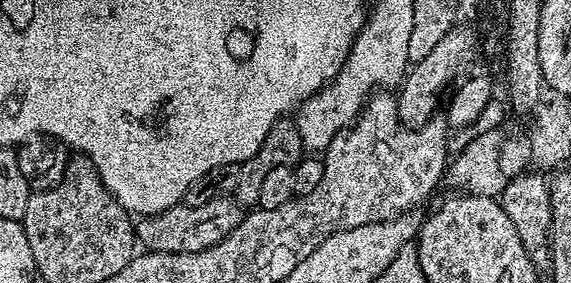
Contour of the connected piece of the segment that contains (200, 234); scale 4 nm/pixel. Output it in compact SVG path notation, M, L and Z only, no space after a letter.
M234 198L207 199L200 207L180 205L171 207L156 215L142 216L135 223L135 233L140 244L147 251L161 253L201 253L220 243L243 220L244 208Z

